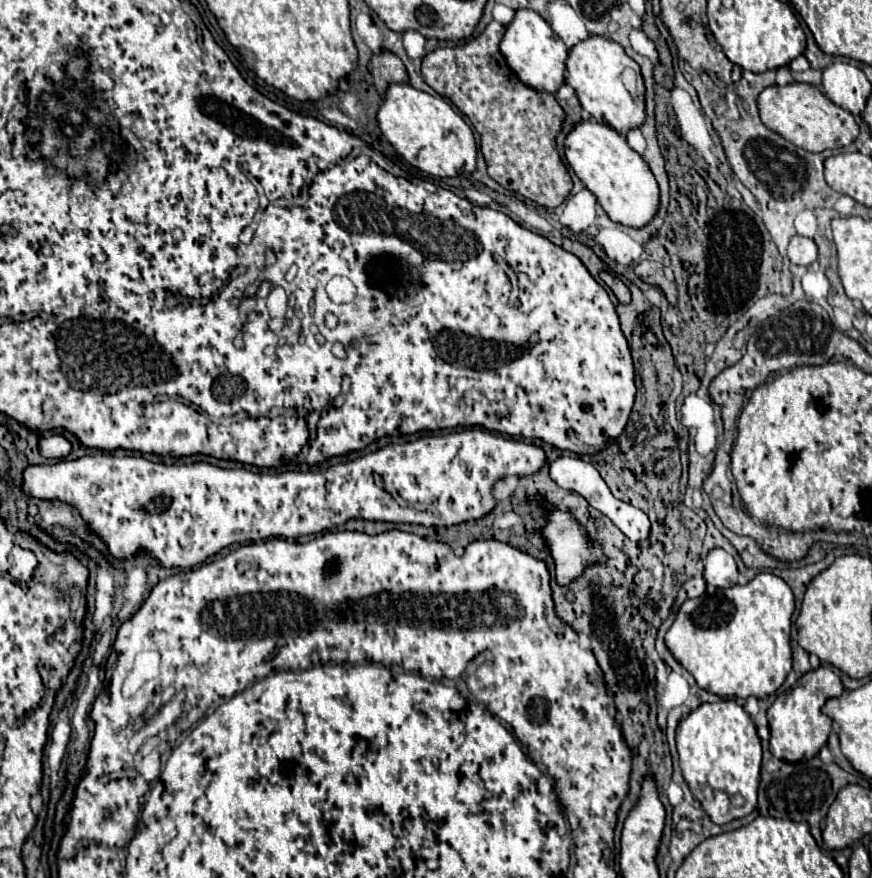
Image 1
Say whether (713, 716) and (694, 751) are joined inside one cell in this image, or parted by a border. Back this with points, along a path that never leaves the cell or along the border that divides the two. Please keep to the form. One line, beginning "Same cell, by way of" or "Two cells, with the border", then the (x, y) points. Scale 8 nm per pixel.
Same cell, by way of (705, 733)

